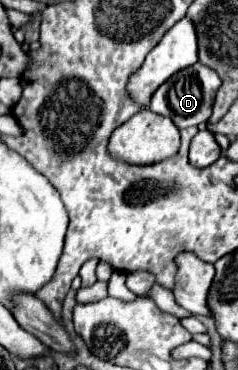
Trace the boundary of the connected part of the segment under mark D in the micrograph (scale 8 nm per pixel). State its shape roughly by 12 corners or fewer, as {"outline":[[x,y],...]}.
{"outline":[[197,62],[151,96],[181,130],[209,120],[219,74]]}

